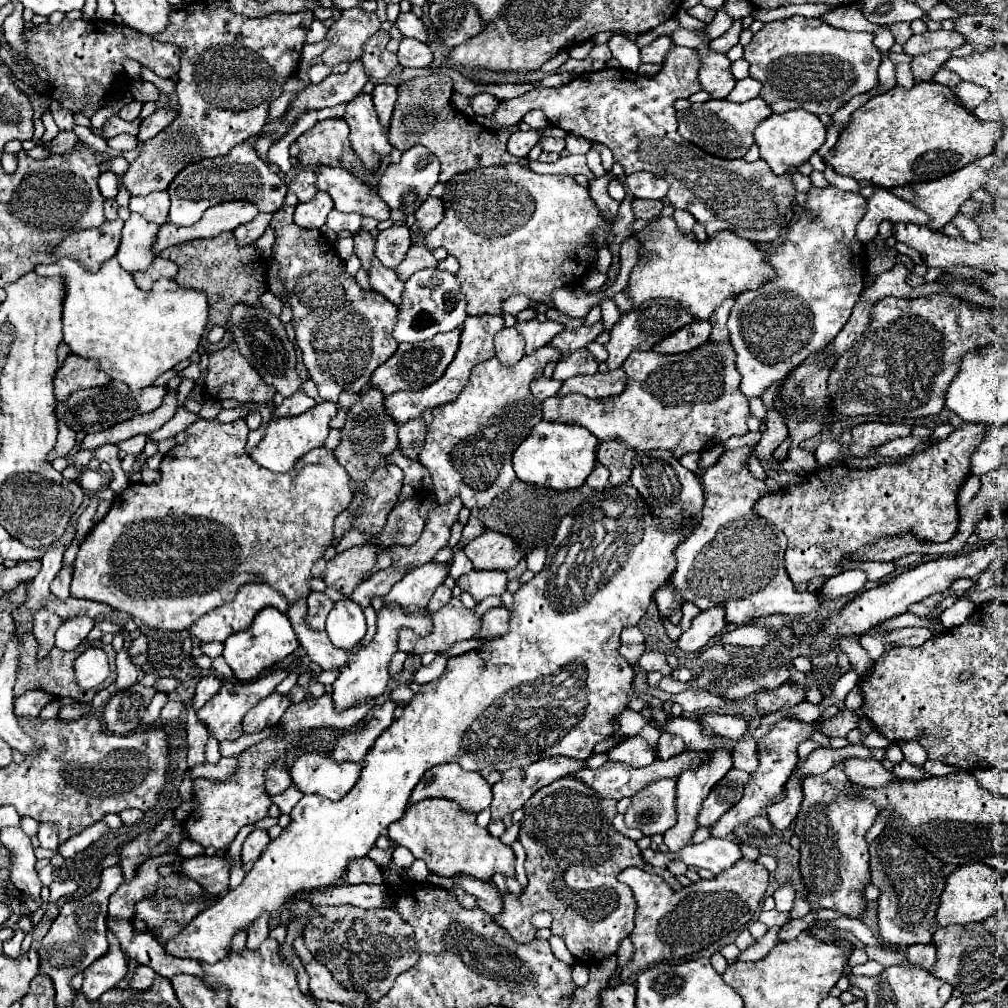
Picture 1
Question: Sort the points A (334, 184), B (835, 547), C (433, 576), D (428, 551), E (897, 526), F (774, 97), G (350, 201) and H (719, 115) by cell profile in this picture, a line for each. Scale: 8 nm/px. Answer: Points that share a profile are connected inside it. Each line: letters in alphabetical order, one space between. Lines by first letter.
A G
B E
C
D
F
H

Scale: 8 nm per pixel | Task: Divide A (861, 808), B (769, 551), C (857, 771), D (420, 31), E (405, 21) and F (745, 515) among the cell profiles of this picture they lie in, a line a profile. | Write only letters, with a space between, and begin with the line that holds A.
A
B F
C
D E

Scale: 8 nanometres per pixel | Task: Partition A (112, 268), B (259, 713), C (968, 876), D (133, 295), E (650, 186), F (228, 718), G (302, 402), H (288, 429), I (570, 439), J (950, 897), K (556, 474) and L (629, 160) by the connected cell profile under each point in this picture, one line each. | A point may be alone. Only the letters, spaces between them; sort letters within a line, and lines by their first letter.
A D
B
C J
E
F
G
H
I K
L

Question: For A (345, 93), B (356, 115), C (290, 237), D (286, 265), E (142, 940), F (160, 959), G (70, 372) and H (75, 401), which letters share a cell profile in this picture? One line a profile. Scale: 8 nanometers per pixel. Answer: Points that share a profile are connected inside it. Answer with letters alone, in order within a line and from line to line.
A
B
C D
E F
G
H

